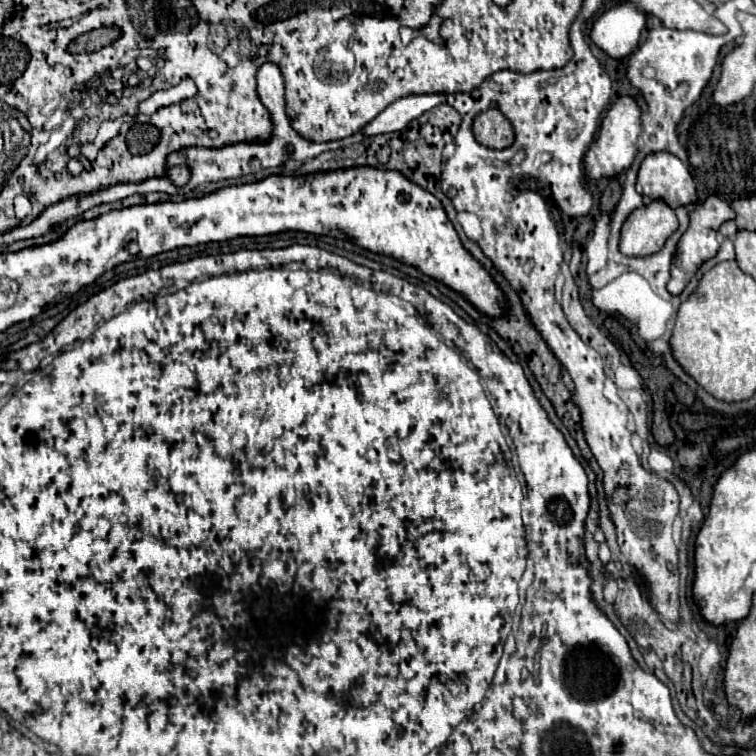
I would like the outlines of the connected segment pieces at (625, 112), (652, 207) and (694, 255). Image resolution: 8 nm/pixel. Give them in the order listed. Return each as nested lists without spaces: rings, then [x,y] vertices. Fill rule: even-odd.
[[[629,95],[619,97],[609,111],[605,113],[601,127],[599,127],[599,135],[593,141],[593,145],[589,147],[587,155],[585,155],[585,167],[587,167],[587,177],[589,181],[597,181],[601,177],[617,177],[623,171],[627,171],[633,163],[635,151],[637,151],[637,139],[641,135],[643,127],[641,127],[641,109],[637,105],[637,101]]]
[[[651,201],[627,217],[621,229],[619,249],[629,257],[647,257],[657,253],[675,231],[675,211],[665,201]]]
[[[711,195],[711,197],[707,197],[705,203],[697,205],[697,207],[689,213],[689,217],[691,217],[691,223],[689,223],[687,231],[683,233],[683,237],[681,237],[681,241],[679,241],[679,249],[677,249],[673,267],[671,267],[671,281],[669,281],[669,285],[667,285],[667,289],[669,289],[673,295],[679,295],[679,293],[687,287],[687,283],[691,281],[691,277],[697,273],[697,269],[701,267],[701,263],[705,263],[707,259],[711,259],[711,257],[717,253],[717,249],[719,249],[717,229],[721,227],[721,223],[733,219],[735,213],[733,213],[733,209],[731,209],[723,199],[719,199],[717,195]]]

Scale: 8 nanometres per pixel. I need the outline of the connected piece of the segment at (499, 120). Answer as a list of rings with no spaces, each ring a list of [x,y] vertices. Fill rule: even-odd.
[[[481,113],[473,123],[473,133],[481,145],[491,149],[503,149],[513,143],[513,129],[503,113]]]

